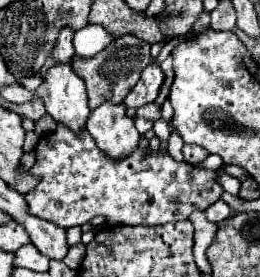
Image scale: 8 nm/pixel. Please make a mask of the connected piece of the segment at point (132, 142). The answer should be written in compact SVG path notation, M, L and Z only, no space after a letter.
M102 104L92 110L88 124L90 136L110 160L128 158L136 148L140 134L134 128L134 120L126 116L124 104Z

